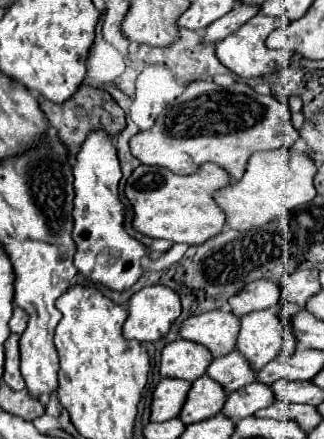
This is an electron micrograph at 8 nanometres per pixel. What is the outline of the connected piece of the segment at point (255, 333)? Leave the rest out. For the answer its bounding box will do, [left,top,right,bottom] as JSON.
[236,303,304,371]

